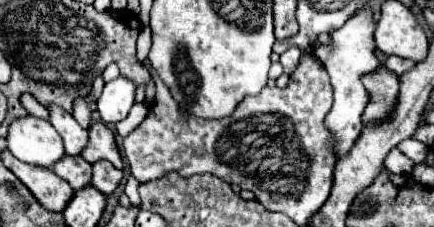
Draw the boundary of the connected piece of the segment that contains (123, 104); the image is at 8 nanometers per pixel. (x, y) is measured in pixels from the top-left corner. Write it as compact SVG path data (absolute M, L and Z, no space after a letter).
M118 77L104 85L104 91L98 99L98 115L106 125L114 125L128 117L130 107L134 105L136 85L126 79Z

